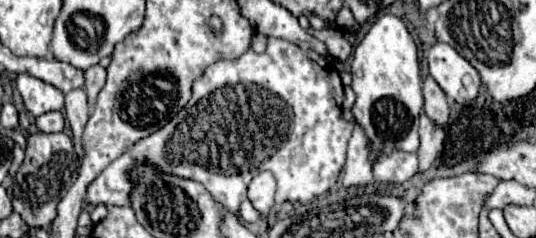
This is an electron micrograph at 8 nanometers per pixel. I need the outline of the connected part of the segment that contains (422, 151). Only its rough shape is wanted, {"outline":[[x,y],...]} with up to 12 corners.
{"outline":[[420,116],[418,172],[426,172],[442,155],[447,133]]}

